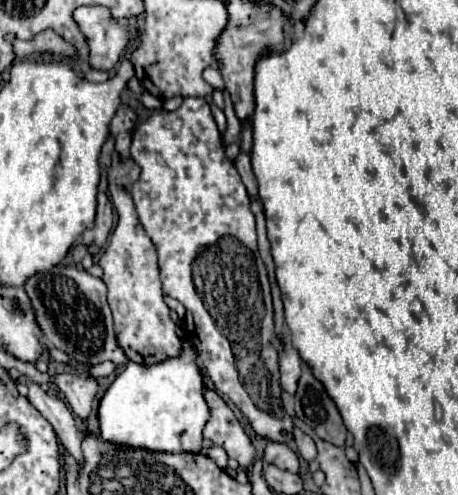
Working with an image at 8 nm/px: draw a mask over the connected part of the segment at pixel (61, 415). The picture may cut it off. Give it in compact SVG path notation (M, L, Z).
M19 376L19 382L29 388L29 402L41 412L41 416L53 426L63 450L71 454L77 462L77 466L83 466L83 454L81 454L81 436L75 426L75 418L71 410L65 406L61 398L49 398L45 390L41 390L39 384L29 380L27 376Z

